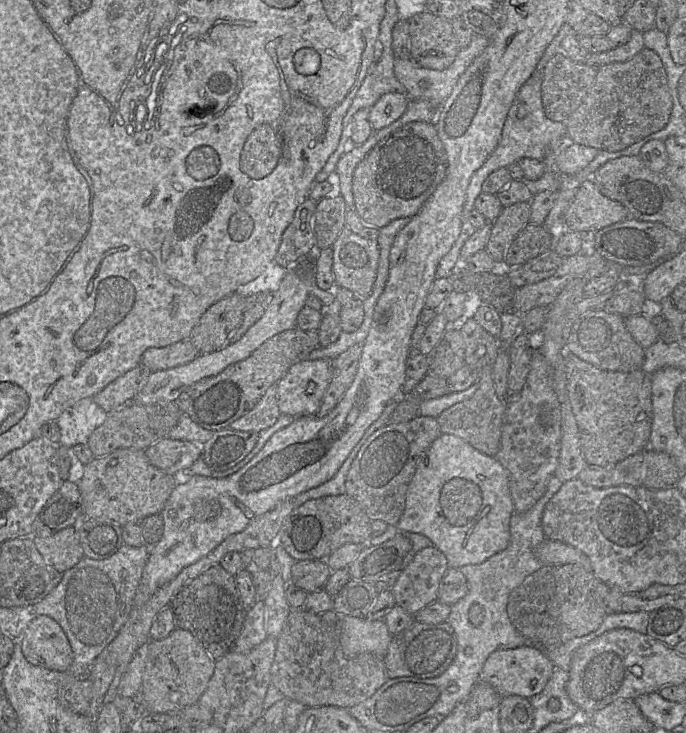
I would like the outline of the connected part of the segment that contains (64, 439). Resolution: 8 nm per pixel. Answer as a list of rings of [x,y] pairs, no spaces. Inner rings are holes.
[[[83,398],[69,409],[63,411],[55,420],[60,428],[58,446],[73,447],[87,443],[92,432],[102,425],[108,412],[98,406],[93,398]]]

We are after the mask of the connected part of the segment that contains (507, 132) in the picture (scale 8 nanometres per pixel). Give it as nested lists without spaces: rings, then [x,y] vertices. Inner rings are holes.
[[[537,70],[520,88],[518,98],[527,105],[528,113],[520,118],[518,116],[518,106],[511,106],[509,109],[501,140],[493,153],[471,178],[467,189],[463,217],[467,217],[475,208],[475,200],[482,192],[483,182],[492,172],[502,167],[509,167],[511,164],[525,157],[544,161],[545,156],[550,151],[558,154],[559,150],[566,144],[567,126],[565,122],[553,121],[547,116],[542,100],[542,82],[543,72]]]

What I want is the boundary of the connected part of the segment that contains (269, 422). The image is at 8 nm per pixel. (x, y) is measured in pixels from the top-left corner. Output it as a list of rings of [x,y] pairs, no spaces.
[[[277,383],[271,385],[255,407],[234,421],[229,428],[238,431],[259,432],[274,425],[281,416],[277,392]]]

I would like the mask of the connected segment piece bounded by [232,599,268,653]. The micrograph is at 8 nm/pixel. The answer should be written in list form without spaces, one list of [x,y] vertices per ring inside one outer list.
[[[258,599],[248,610],[243,630],[232,651],[247,653],[268,637],[266,632],[266,607],[264,599]]]

